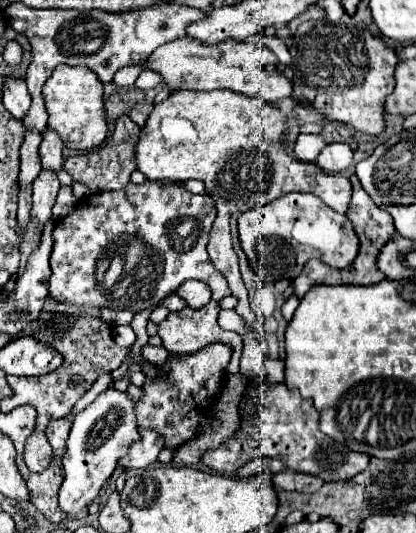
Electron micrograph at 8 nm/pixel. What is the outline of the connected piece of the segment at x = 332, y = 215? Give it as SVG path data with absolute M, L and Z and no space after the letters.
M289 192L265 206L243 212L237 222L241 246L251 266L265 282L275 282L281 278L293 280L311 258L323 260L333 268L345 268L353 262L359 250L357 234L349 218L325 206L325 202L315 194Z

